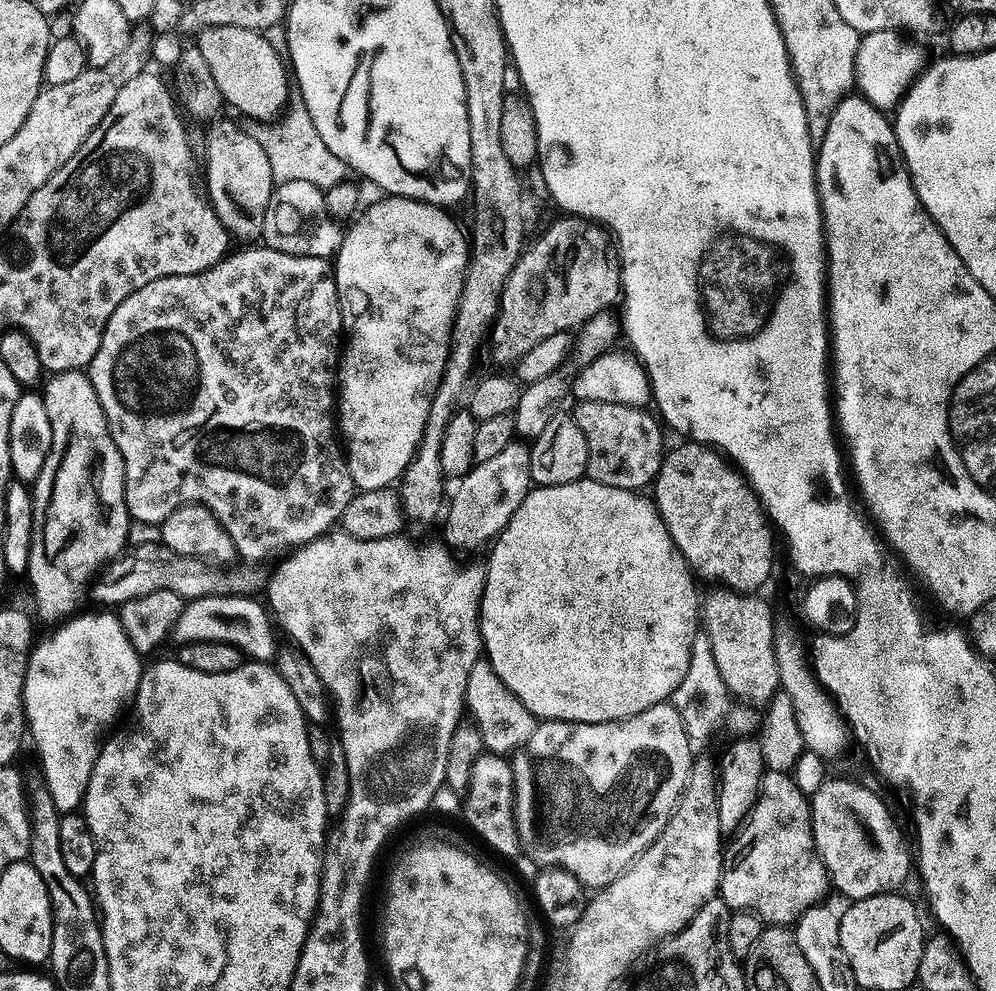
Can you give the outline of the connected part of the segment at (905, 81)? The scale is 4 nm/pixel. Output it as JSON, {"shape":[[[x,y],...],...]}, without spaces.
{"shape":[[[897,29],[867,32],[861,37],[858,54],[855,55],[855,85],[863,98],[880,111],[890,112],[890,109],[901,100],[926,64],[926,52],[923,46],[910,40],[913,39],[902,35]]]}

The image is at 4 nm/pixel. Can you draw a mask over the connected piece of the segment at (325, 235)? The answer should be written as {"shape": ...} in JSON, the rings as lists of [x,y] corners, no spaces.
{"shape":[[[279,182],[273,187],[261,234],[263,247],[295,256],[332,258],[344,240],[341,225],[326,210],[324,192],[310,182]]]}

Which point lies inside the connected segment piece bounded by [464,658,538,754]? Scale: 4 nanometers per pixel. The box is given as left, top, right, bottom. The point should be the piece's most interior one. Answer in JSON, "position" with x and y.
{"position":[505,725]}

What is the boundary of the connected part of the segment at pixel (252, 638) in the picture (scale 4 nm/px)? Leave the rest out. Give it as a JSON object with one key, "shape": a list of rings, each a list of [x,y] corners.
{"shape":[[[211,595],[189,599],[187,603],[185,603],[182,614],[178,614],[178,622],[172,627],[171,639],[173,641],[177,640],[177,645],[180,646],[185,644],[233,644],[234,647],[240,649],[245,657],[251,658],[256,662],[268,662],[271,661],[274,656],[274,647],[272,648],[272,624],[268,621],[268,612],[256,601],[256,598],[253,598],[251,595]]]}

